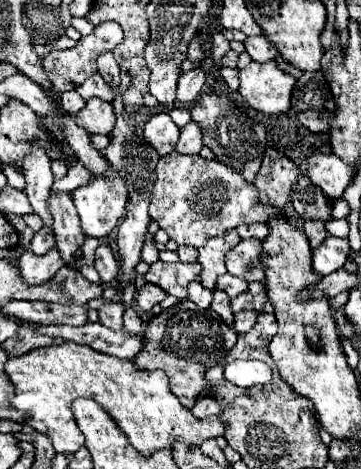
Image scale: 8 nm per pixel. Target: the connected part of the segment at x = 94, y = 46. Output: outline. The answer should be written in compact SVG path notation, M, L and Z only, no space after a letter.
M106 21L104 25L94 27L94 31L92 31L90 35L82 37L74 49L50 51L50 53L42 59L42 65L44 65L44 71L48 73L48 81L52 83L52 89L54 89L56 93L64 93L64 91L70 91L70 89L80 87L88 77L92 77L92 75L96 73L96 65L94 65L96 57L98 57L100 53L112 51L120 41L122 41L122 29L120 29L120 25L116 25L114 21Z

